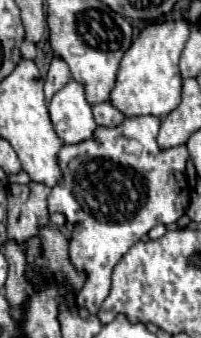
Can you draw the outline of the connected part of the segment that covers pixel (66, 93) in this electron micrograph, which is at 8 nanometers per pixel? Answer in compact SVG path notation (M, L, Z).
M70 81L62 87L48 103L48 111L54 131L64 143L82 143L94 135L96 121L80 83Z

